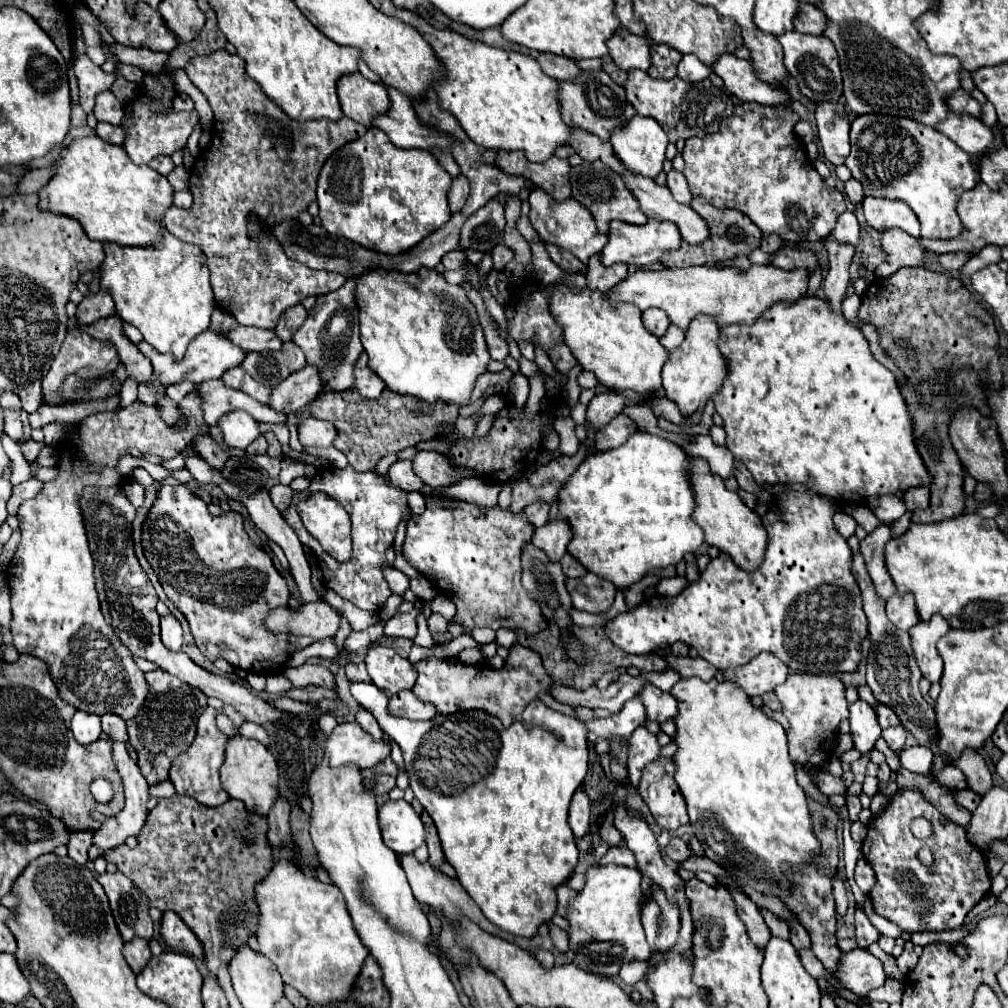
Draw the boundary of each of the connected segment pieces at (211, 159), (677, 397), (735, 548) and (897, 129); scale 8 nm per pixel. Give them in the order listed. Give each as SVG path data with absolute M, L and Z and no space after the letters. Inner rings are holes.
M218 50L206 58L196 56L194 60L188 62L186 74L192 80L192 84L198 90L202 90L202 94L208 98L214 110L212 142L210 148L206 148L202 156L196 158L190 170L188 190L192 192L194 198L192 206L188 210L176 206L166 210L164 226L176 238L188 244L196 244L206 254L212 290L216 296L216 304L222 310L232 314L240 326L256 326L272 330L286 308L300 304L306 296L320 296L338 290L346 282L346 276L326 270L312 270L300 262L292 262L290 258L286 258L278 242L270 238L270 224L278 220L296 220L298 214L306 210L310 202L316 200L316 178L326 158L346 142L360 138L368 128L346 116L342 116L340 120L320 118L300 124L288 118L288 114L274 102L254 102L270 98L262 92L258 82L244 72L244 60L236 54L228 54L226 50ZM252 214L260 220L262 236L258 240L252 240L246 232L246 224Z
M700 314L690 322L684 342L670 352L670 358L662 368L662 386L666 398L670 398L682 410L682 416L690 416L696 410L702 410L706 402L720 390L722 378L726 378L726 360L716 348L716 342L718 324L714 318Z
M690 458L690 486L696 500L692 520L704 530L704 542L730 554L742 570L756 570L766 548L766 530L762 528L760 516L752 512L736 492L726 490L724 480L714 474L708 462L702 458Z
M864 114L852 120L852 152L846 166L862 182L866 196L904 200L922 224L922 238L946 240L962 232L956 202L962 192L976 186L976 168L970 154L944 134L916 120L882 114Z

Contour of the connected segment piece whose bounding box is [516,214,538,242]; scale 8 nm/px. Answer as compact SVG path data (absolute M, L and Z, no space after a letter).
M522 214L522 216L518 218L516 228L518 228L518 232L520 232L528 242L538 242L538 234L534 234L534 228L530 226L530 220L528 220L526 214Z

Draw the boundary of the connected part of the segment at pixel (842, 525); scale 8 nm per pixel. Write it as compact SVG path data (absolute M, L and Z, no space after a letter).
M836 512L834 514L834 524L836 524L836 530L844 536L844 538L850 538L854 534L854 528L856 528L856 520L852 516L848 516L846 512Z

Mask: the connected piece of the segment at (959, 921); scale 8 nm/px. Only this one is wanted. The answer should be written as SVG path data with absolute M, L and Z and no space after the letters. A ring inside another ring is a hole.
M898 790L894 800L888 804L888 808L876 816L868 824L868 836L862 844L862 854L870 862L870 866L876 872L876 884L870 890L870 902L878 916L898 924L904 932L940 932L940 930L956 930L962 928L966 914L986 896L990 890L990 878L986 872L986 858L984 854L974 848L964 834L964 828L950 822L938 808L934 808L930 802L926 802L918 790ZM914 818L926 818L932 824L932 836L928 840L918 840L910 832L910 820ZM922 846L930 846L934 854L934 864L930 868L922 866L916 858L916 852Z

